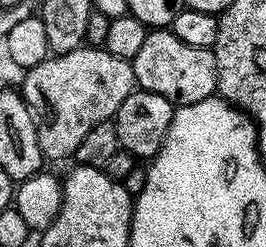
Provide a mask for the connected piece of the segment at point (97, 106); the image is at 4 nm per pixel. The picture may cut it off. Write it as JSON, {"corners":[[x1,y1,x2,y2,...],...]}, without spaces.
{"corners":[[84,46,74,48,72,52,52,54,45,62,26,69,24,76,27,77,21,85,23,101,27,103,27,108,33,114,37,126,37,142,48,161,63,160,66,156,74,157,77,146,81,146,85,134,89,134,93,126,112,119,121,102,125,102,125,98,129,98,129,94,137,88,131,61,109,54,106,47]]}

